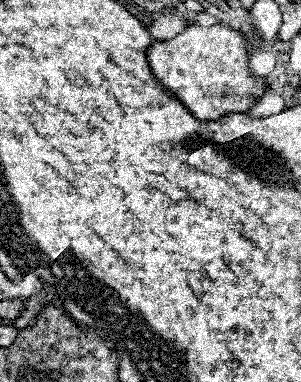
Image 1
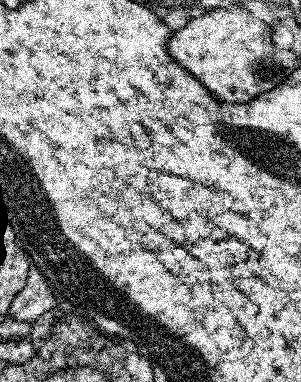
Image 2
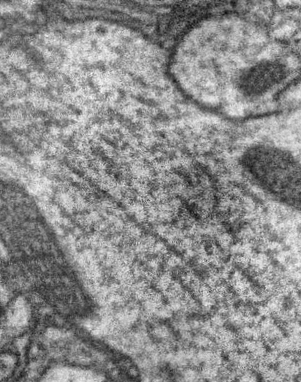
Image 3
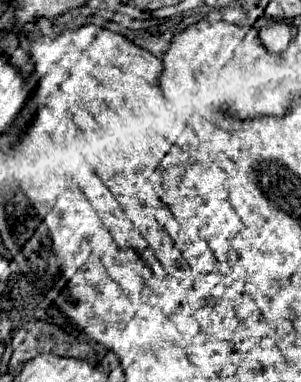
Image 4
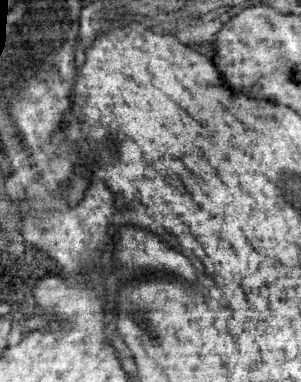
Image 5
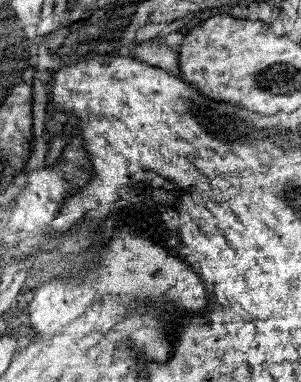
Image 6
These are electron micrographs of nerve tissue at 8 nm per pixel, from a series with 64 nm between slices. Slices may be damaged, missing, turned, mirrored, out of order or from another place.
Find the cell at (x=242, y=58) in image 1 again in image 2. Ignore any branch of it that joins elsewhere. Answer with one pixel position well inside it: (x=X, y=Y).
(x=230, y=54)

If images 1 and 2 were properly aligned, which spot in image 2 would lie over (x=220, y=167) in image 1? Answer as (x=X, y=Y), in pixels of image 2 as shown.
(x=227, y=163)

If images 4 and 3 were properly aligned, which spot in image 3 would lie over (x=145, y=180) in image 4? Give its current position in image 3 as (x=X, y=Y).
(x=149, y=182)

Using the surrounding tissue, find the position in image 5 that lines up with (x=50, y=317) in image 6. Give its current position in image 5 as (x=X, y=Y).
(x=49, y=301)

